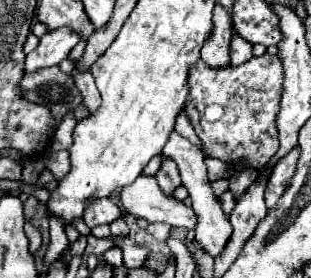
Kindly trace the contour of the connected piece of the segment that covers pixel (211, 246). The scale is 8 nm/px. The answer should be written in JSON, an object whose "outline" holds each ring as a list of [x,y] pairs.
{"outline":[[[176,131],[170,133],[170,139],[168,143],[164,145],[162,153],[166,157],[170,157],[172,161],[176,161],[178,169],[180,169],[180,177],[182,177],[182,185],[188,189],[190,193],[190,199],[192,199],[192,209],[196,213],[196,241],[212,255],[212,257],[218,257],[220,251],[224,249],[226,241],[230,239],[232,235],[232,225],[229,222],[229,215],[225,214],[220,205],[220,199],[214,195],[212,191],[212,183],[208,181],[208,171],[202,169],[202,161],[204,161],[204,153],[192,145],[190,141],[186,141],[184,137],[180,137]]]}

